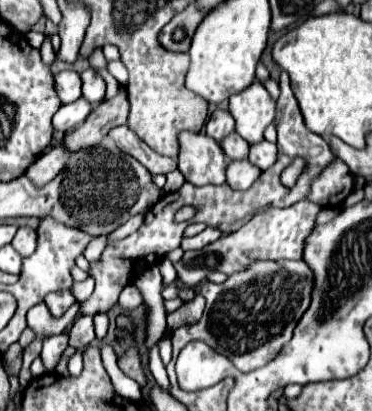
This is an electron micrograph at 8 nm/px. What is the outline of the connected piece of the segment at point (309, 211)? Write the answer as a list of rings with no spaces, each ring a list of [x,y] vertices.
[[[299,201],[285,209],[267,209],[257,213],[251,221],[247,221],[239,231],[221,235],[215,243],[199,249],[199,251],[185,251],[183,259],[175,263],[179,279],[187,287],[195,287],[199,281],[207,277],[209,271],[221,271],[225,275],[239,273],[247,269],[255,261],[281,261],[281,259],[299,259],[303,253],[303,241],[311,233],[315,225],[315,217],[319,213],[319,205],[309,201]]]

